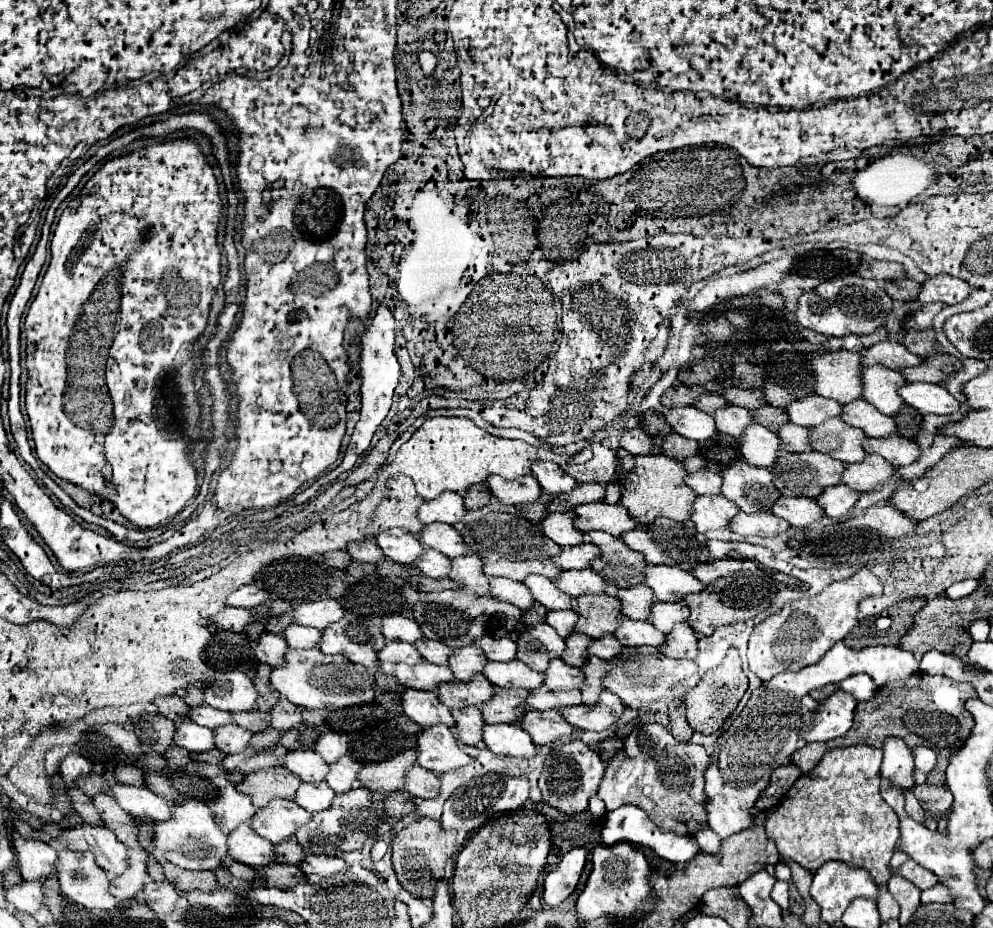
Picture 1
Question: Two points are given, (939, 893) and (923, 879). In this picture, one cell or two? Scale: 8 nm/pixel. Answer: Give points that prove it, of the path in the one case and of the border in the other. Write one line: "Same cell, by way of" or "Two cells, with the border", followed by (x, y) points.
Two cells, with the border (921, 892), (924, 892), (924, 890), (928, 890), (928, 888), (932, 888), (932, 886), (935, 886), (938, 882), (940, 882)

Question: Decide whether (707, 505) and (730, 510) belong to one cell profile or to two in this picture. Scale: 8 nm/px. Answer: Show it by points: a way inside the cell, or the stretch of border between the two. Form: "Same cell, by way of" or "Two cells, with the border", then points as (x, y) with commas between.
Same cell, by way of (719, 511)

